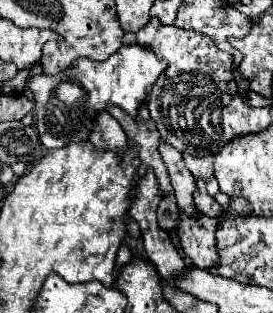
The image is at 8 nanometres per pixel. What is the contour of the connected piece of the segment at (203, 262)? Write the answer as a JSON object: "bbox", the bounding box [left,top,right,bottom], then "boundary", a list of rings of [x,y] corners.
{"bbox":[178,212,218,272],"boundary":[[[180,212],[180,218],[182,222],[178,226],[178,234],[184,254],[192,260],[194,268],[210,272],[212,268],[216,268],[218,260],[216,236],[214,236],[218,222],[204,214],[200,216],[200,220],[194,220]]]}

